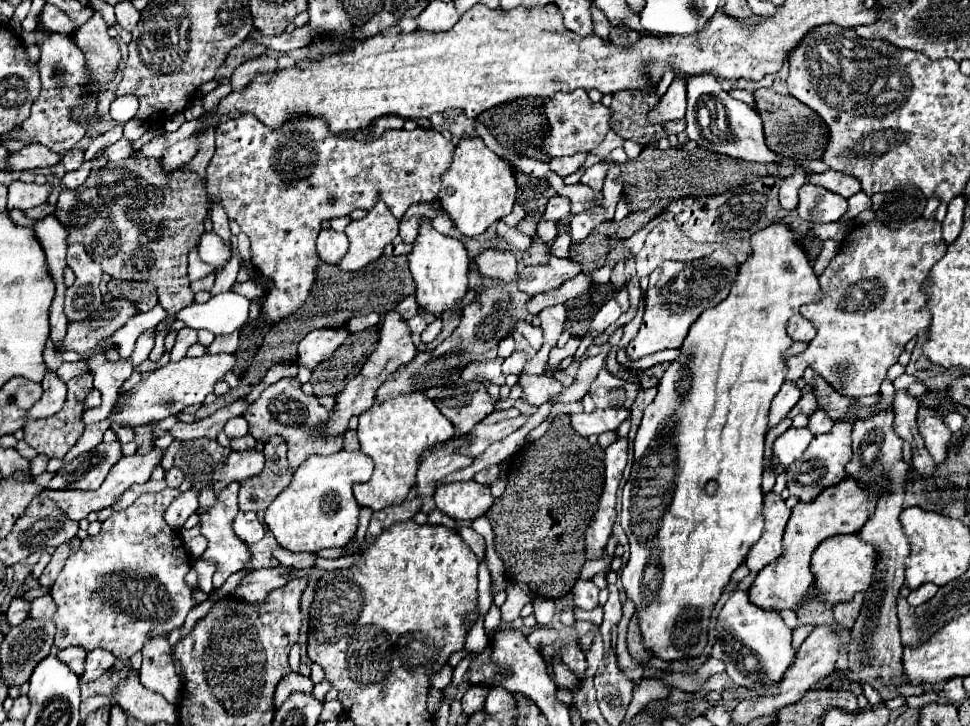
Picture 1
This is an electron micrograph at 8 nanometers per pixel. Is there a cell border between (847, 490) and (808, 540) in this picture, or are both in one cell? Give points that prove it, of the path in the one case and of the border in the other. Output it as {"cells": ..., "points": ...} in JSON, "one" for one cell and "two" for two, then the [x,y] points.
{"cells":"one","points":[[818,509]]}

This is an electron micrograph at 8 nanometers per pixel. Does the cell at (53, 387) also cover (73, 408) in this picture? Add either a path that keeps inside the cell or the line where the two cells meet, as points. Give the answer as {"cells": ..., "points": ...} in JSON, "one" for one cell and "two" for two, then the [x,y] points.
{"cells":"two","points":[[27,421],[47,419],[59,413],[66,402],[67,383]]}

